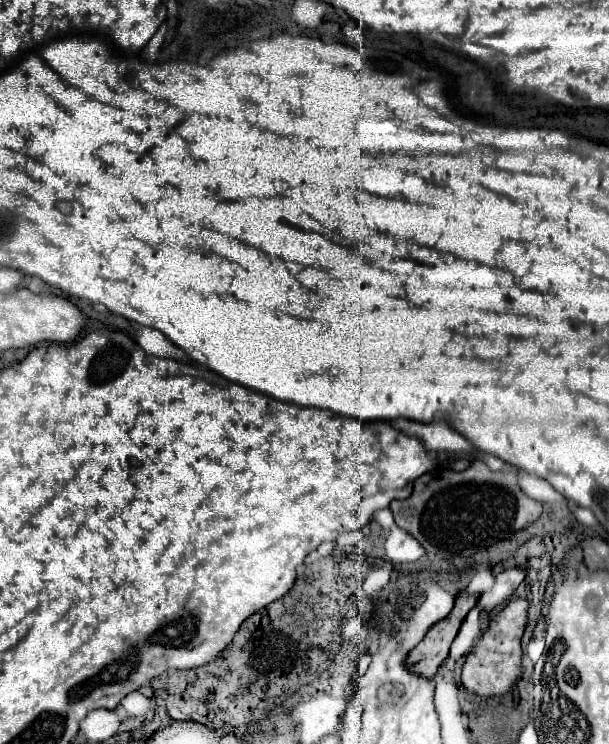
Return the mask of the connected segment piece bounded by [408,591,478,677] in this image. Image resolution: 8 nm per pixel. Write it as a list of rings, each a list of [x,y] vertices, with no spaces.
[[[466,591],[458,593],[448,617],[444,617],[436,625],[432,625],[428,629],[428,633],[424,635],[424,639],[410,651],[408,667],[412,671],[416,671],[424,677],[434,677],[440,663],[448,657],[450,645],[456,639],[464,617],[476,605],[476,601],[478,601],[478,593],[474,593],[474,595],[470,595]]]

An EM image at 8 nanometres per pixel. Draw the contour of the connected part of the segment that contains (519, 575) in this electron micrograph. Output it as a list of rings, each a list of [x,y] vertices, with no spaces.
[[[524,567],[504,569],[502,573],[496,575],[494,587],[492,587],[488,593],[480,595],[480,605],[482,605],[486,611],[498,607],[502,601],[506,601],[506,599],[512,597],[512,593],[514,593],[516,587],[524,581],[524,577],[526,577],[526,569],[524,569]]]

